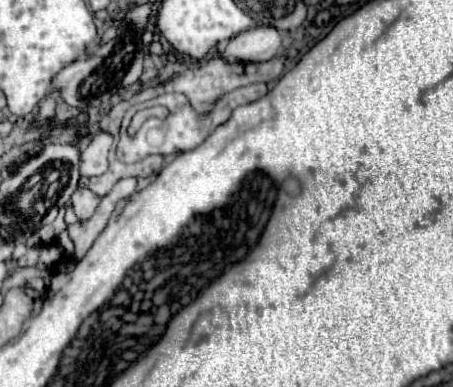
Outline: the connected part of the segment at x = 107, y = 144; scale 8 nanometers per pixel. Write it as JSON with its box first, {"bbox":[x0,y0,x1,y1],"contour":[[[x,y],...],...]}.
{"bbox":[81,133,113,177],"contour":[[[97,133],[87,149],[81,153],[81,177],[95,177],[107,171],[107,155],[111,149],[113,137],[109,133]]]}

